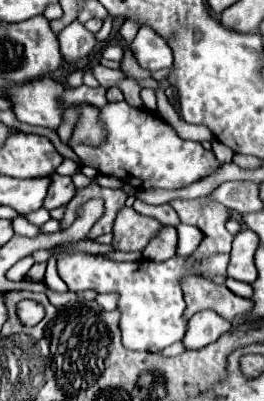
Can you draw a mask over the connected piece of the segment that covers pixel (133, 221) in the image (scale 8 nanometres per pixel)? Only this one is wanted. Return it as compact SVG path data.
M124 206L116 214L116 220L114 220L112 246L114 246L114 250L122 250L122 252L140 252L140 250L144 250L148 240L154 234L158 234L160 228L162 228L162 224L156 222L154 218L142 216L138 212L134 212L132 208Z

